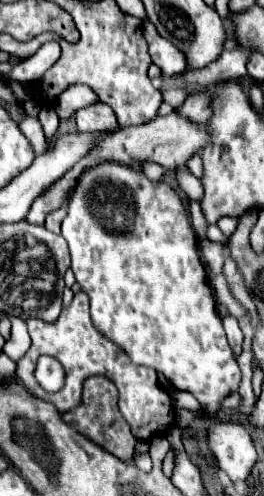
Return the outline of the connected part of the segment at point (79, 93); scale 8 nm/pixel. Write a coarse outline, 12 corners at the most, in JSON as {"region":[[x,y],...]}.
{"region":[[72,85],[60,93],[54,109],[68,119],[98,101],[90,87]]}

